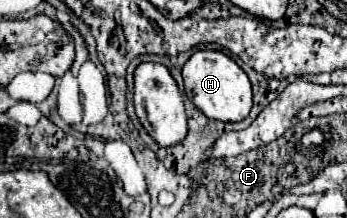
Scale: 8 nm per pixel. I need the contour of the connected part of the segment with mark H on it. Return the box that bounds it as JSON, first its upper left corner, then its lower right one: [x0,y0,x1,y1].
[182,50,252,122]

